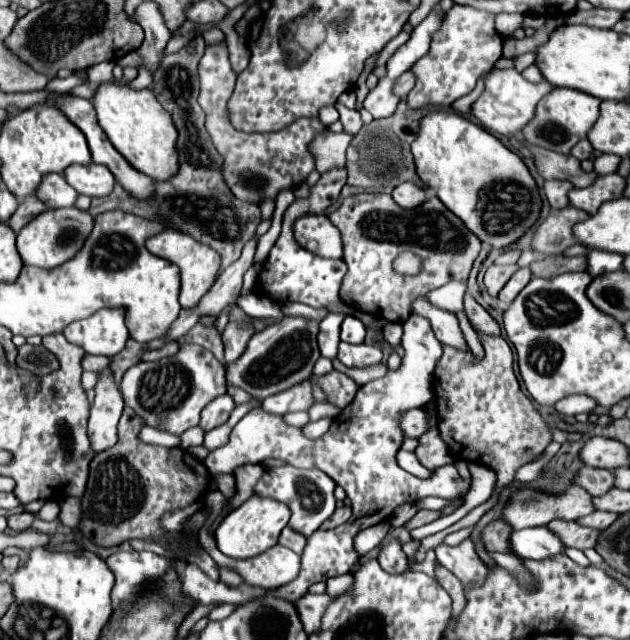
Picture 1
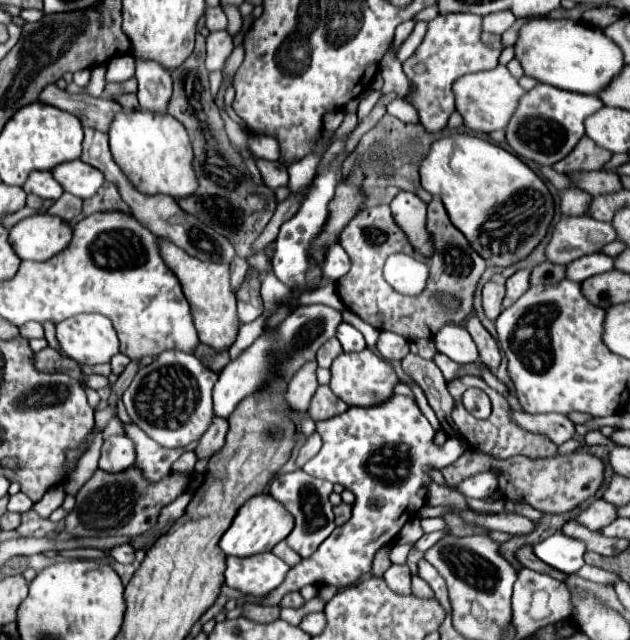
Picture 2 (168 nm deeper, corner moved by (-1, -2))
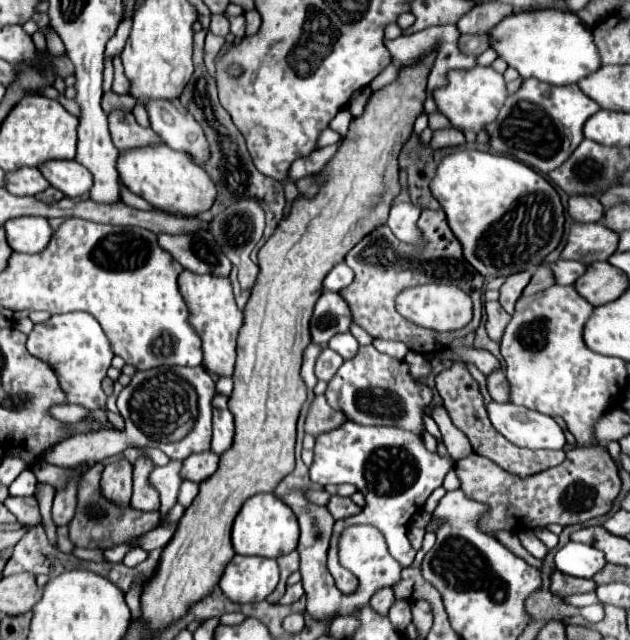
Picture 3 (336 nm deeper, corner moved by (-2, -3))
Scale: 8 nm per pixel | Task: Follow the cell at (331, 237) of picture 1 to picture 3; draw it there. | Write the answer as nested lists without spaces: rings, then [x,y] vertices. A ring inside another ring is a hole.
[[[338,263],[338,265],[326,275],[326,279],[324,279],[324,289],[326,289],[326,291],[340,291],[340,289],[344,289],[346,285],[350,285],[352,279],[354,279],[354,275],[352,275],[350,267],[348,267],[346,263]]]

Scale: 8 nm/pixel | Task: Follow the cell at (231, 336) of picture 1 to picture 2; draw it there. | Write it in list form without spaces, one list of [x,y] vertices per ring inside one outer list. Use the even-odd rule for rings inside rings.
[[[257,274],[251,280],[241,284],[241,292],[237,294],[237,318],[239,324],[253,322],[263,312],[263,300],[259,296],[259,280]]]

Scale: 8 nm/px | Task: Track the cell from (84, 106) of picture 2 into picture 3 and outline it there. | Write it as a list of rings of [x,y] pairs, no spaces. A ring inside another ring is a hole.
[[[112,111],[108,115],[110,123],[110,135],[112,143],[118,147],[118,151],[128,151],[136,147],[154,147],[158,143],[164,143],[150,127],[140,127],[132,113],[124,111]]]

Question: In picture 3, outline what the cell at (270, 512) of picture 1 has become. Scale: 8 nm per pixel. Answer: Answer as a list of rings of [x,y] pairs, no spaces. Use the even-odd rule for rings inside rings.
[[[260,493],[250,497],[232,527],[232,545],[234,551],[240,555],[258,555],[258,557],[280,557],[284,553],[290,553],[298,545],[298,521],[292,509],[274,493]]]

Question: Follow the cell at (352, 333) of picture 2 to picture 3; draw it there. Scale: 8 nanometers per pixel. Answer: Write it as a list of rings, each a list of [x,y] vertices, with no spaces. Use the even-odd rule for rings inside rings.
[[[338,333],[328,341],[328,347],[336,351],[342,359],[352,359],[358,351],[358,341],[354,339],[352,333]]]

